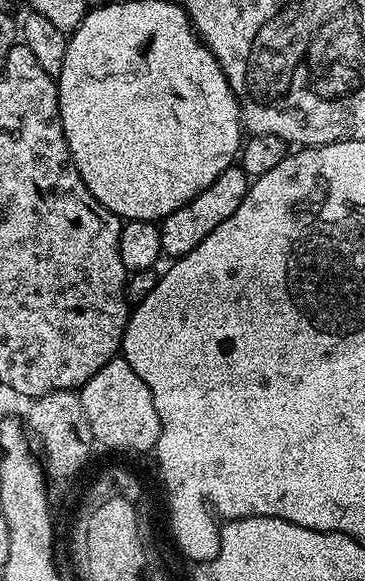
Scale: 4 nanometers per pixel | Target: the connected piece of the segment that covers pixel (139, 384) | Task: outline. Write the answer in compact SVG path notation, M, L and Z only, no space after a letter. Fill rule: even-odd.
M119 354L100 366L100 370L96 370L96 374L92 374L92 378L88 378L88 382L82 385L80 395L84 418L88 418L90 432L99 445L102 443L104 447L115 448L118 452L146 452L157 445L160 418L156 414L156 402L152 402L152 390L148 390L144 378L140 378L140 374L136 374L136 370L128 366L125 356Z

